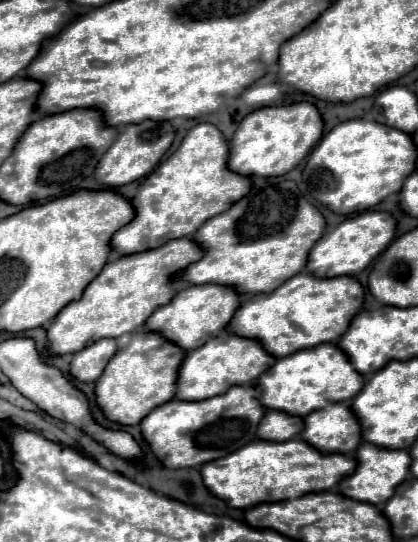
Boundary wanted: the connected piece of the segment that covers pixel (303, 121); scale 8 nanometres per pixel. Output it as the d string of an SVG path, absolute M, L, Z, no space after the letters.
M310 101L290 105L274 105L252 111L242 119L238 131L230 141L228 167L248 177L276 177L286 175L316 147L324 131L324 119L318 107Z

